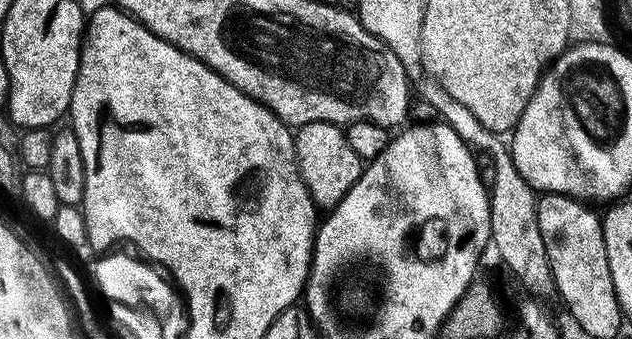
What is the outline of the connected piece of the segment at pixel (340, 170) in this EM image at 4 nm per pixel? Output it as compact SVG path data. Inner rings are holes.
M306 123L295 130L296 166L312 204L327 211L338 204L362 172L362 162L350 148L350 139L341 126L334 123Z

